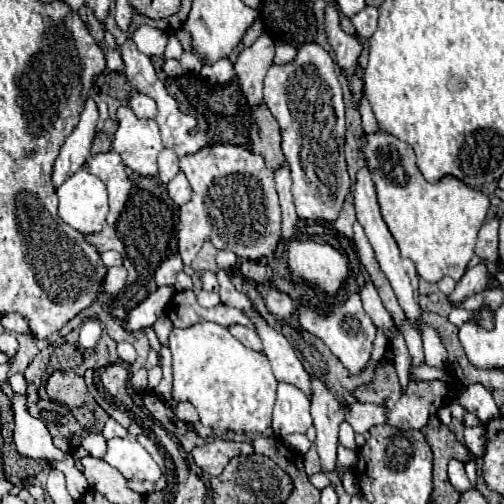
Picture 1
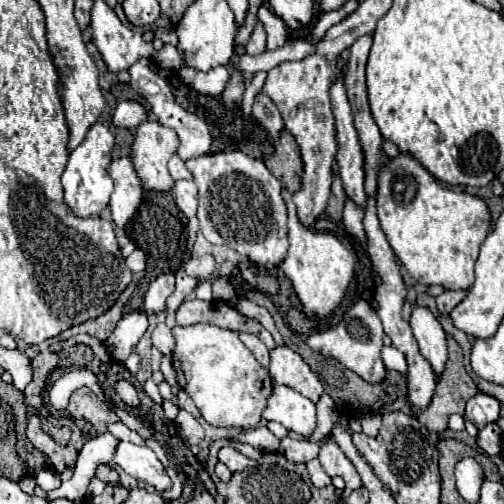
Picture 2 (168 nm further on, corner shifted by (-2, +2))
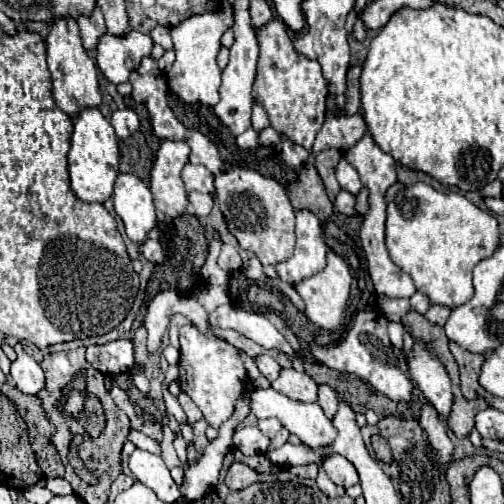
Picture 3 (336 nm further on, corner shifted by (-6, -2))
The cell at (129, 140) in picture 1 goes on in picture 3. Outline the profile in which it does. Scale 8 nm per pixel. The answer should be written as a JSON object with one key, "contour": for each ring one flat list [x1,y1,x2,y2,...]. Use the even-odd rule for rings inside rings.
{"contour":[[162,140,154,164,150,168,150,190,156,208,166,218,176,218,188,204,188,192,182,184,180,172,188,162,190,146,182,140]]}

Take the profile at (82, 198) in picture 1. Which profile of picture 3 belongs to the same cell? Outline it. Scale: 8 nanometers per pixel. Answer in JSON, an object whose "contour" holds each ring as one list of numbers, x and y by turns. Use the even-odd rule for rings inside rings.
{"contour":[[90,108,82,112,72,122,74,122,74,132,72,132,70,152,68,152,68,172,70,172,72,192,78,200,86,204,94,204,94,202,104,204,112,196,112,188,118,176,118,166,120,166,116,132,98,108]]}

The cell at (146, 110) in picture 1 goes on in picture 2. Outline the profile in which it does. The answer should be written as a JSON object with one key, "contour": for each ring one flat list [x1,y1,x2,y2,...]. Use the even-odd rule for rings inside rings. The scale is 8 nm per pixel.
{"contour":[[118,102,114,116,112,116,114,126,118,126,118,128,124,126,128,130,134,130,144,120,146,120,146,110,138,102]]}

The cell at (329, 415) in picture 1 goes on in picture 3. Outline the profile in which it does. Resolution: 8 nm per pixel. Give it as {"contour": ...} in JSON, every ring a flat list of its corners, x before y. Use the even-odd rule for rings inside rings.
{"contour":[[330,456,330,458,326,458,322,468,326,470,328,478,334,484,342,486,342,488,358,484,358,472,356,472,356,468,344,456]]}

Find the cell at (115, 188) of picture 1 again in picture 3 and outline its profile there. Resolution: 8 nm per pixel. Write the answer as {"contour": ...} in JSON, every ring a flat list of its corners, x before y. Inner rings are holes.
{"contour":[[120,174,114,184,114,210,122,218,126,234,130,240,142,244,146,234,156,226,156,212,154,212,154,202,148,184,144,184,136,174]]}

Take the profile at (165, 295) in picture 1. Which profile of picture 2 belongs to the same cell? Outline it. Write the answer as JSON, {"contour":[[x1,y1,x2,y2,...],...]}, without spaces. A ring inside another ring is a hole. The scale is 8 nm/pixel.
{"contour":[[132,312,132,314,124,316,116,324,116,328,108,336,108,340,104,340,108,354,116,362,124,362,126,356,130,356,130,352,134,352,138,340,146,332,146,328,148,328,148,314,146,312]]}

